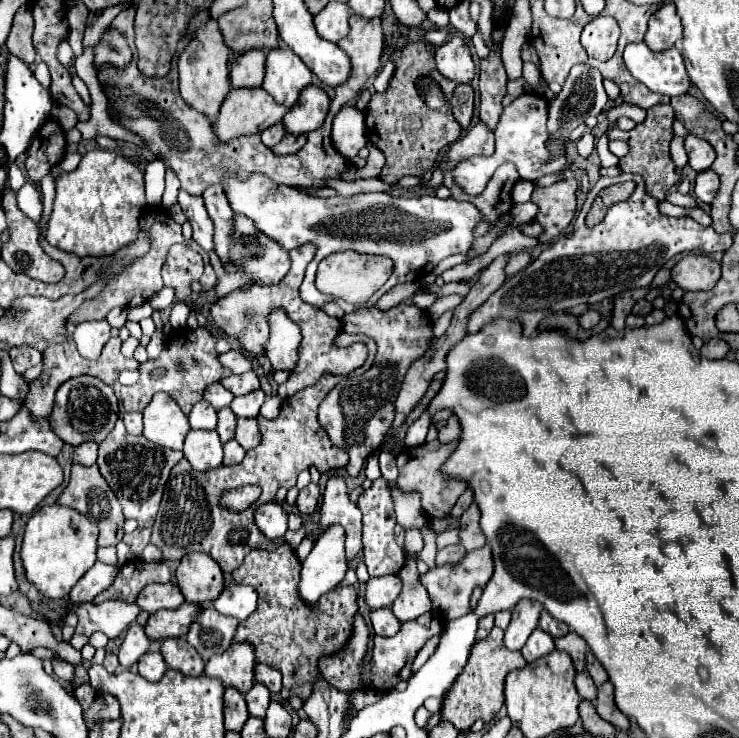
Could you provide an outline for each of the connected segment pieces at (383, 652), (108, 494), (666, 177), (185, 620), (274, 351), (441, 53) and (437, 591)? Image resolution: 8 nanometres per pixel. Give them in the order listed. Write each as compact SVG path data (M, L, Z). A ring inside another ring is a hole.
M428 612L424 616L420 616L418 620L410 620L410 622L404 622L400 632L392 638L380 638L380 636L374 636L374 648L372 648L372 658L370 658L370 684L374 690L380 690L380 692L388 692L392 690L398 682L400 682L400 672L406 664L414 662L416 654L420 652L420 648L436 634L442 634L442 622L438 618L436 612Z
M72 464L72 474L70 474L70 482L68 486L64 488L64 492L58 496L56 500L58 504L62 506L68 506L68 508L74 508L78 510L80 514L84 514L88 520L96 522L98 528L100 528L100 538L98 538L98 546L116 546L122 536L124 536L124 514L122 514L122 508L120 508L120 502L118 498L114 496L114 492L110 490L110 486L106 484L106 480L102 478L98 466L80 466L80 464Z
M656 104L652 110L648 110L648 116L642 124L638 124L634 130L624 132L624 130L612 130L610 138L612 140L624 140L628 144L628 154L618 160L618 168L622 172L636 172L644 178L646 182L646 192L656 198L658 202L666 198L670 188L680 182L682 174L674 166L670 158L670 140L674 136L672 132L672 122L674 122L674 110L668 104Z
M182 604L176 610L158 610L150 614L144 632L150 640L166 640L166 638L184 638L192 620L196 620L200 606Z
M272 310L268 314L270 336L266 344L266 358L276 370L294 370L298 362L298 346L302 340L302 330L288 318L284 310Z
M456 36L450 42L438 46L436 66L444 78L456 84L468 84L472 82L476 74L476 66L474 66L470 48L462 36Z
M484 546L484 548L468 552L464 562L460 562L456 566L436 566L434 570L430 570L428 574L422 576L422 584L426 586L429 596L432 598L432 608L438 610L446 620L452 620L452 618L460 618L460 616L472 612L472 608L470 608L472 590L474 590L474 586L486 586L486 582L492 578L492 572L494 572L492 548Z

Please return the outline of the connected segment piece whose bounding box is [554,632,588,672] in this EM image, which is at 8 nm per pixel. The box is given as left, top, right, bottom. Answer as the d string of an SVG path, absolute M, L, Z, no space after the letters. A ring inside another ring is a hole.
M568 632L566 636L562 638L556 638L556 650L562 650L562 652L568 652L570 658L574 660L574 668L576 672L582 672L586 662L584 662L584 654L586 654L586 648L588 644L576 634L576 632Z

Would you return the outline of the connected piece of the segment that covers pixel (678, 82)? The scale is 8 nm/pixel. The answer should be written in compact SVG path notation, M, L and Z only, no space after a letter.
M632 42L624 48L624 64L630 74L646 84L652 92L680 96L690 88L684 60L676 48L652 52L644 42Z

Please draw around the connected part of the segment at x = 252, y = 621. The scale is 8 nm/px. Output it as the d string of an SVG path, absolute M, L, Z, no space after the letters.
M282 544L276 552L250 552L242 566L232 572L238 584L254 586L258 592L258 608L248 620L238 624L234 642L250 642L256 662L268 664L282 674L282 692L286 700L296 694L306 700L318 676L318 658L340 650L352 634L354 614L358 612L354 586L336 588L324 594L314 606L302 602L296 594L296 580L300 576L300 560L290 544Z

